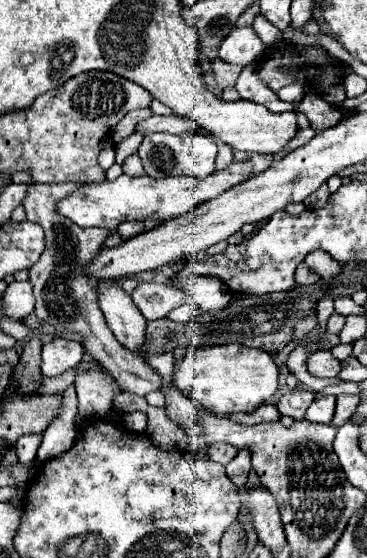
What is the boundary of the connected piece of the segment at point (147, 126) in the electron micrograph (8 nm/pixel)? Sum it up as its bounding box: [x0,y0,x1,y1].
[136,114,194,136]

